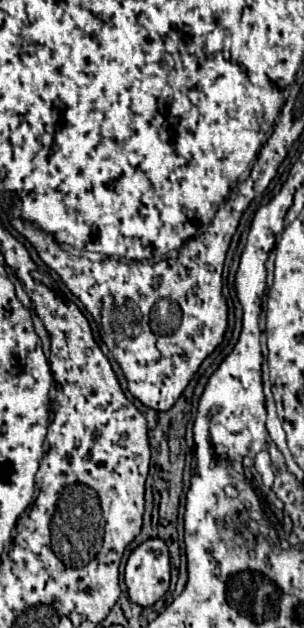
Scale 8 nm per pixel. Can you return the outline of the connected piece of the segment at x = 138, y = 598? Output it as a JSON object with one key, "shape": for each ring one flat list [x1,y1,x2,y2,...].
{"shape":[[150,538,140,544,126,562,128,596,138,606,152,606,170,584,170,554,162,540]]}

